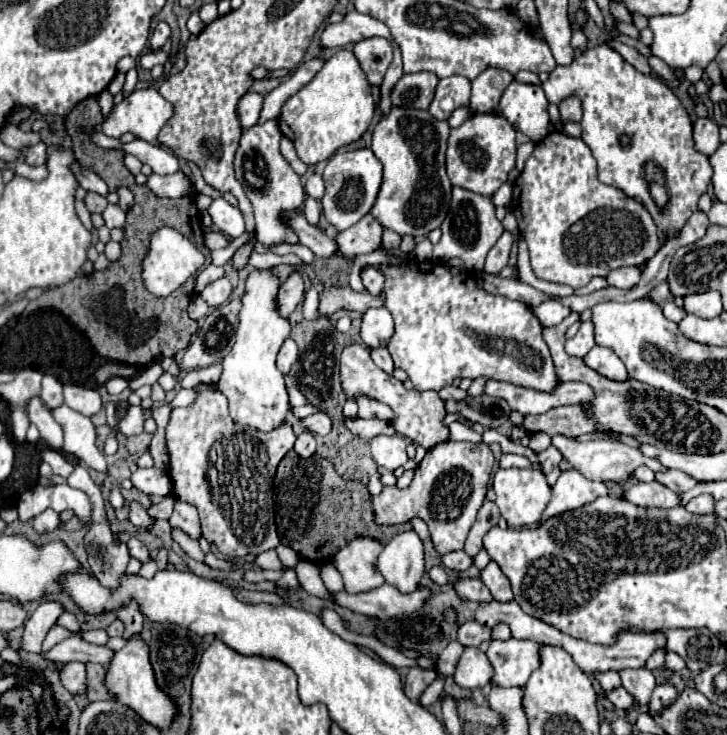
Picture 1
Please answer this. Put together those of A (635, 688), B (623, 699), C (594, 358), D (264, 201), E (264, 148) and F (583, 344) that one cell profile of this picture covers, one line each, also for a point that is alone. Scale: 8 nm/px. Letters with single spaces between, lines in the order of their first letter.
A
B
C
D E
F

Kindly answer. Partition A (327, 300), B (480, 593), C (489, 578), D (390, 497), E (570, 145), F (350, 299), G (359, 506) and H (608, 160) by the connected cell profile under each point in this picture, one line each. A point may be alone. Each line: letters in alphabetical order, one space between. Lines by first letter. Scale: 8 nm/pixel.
A F
B
C
D
E
G
H

